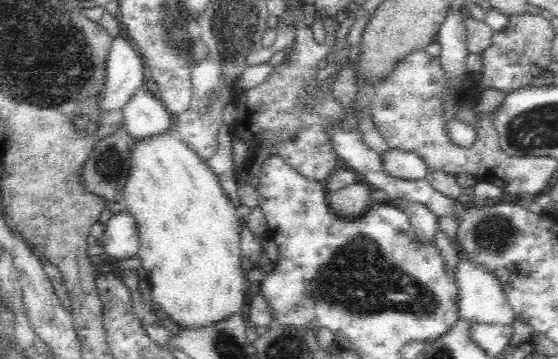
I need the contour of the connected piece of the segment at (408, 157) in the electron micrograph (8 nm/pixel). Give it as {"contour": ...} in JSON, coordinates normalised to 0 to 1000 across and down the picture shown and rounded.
{"contour":[[[697,415],[679,426],[690,487],[719,501],[758,501],[765,465],[754,437],[738,423]]]}

